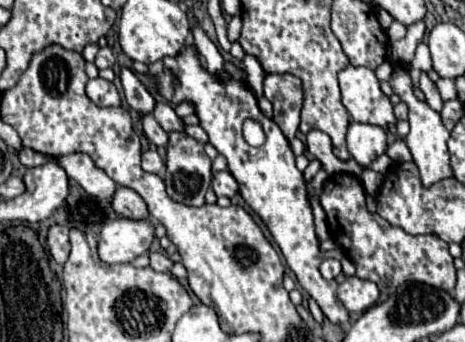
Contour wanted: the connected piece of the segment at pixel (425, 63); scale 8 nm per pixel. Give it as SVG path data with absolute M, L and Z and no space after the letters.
M420 43L420 45L418 45L416 57L414 57L414 61L410 63L408 69L410 69L412 79L414 79L414 91L416 91L416 95L418 95L420 99L424 99L422 91L418 89L418 77L420 77L420 73L422 73L424 69L432 69L432 59L430 59L430 51L426 43Z

